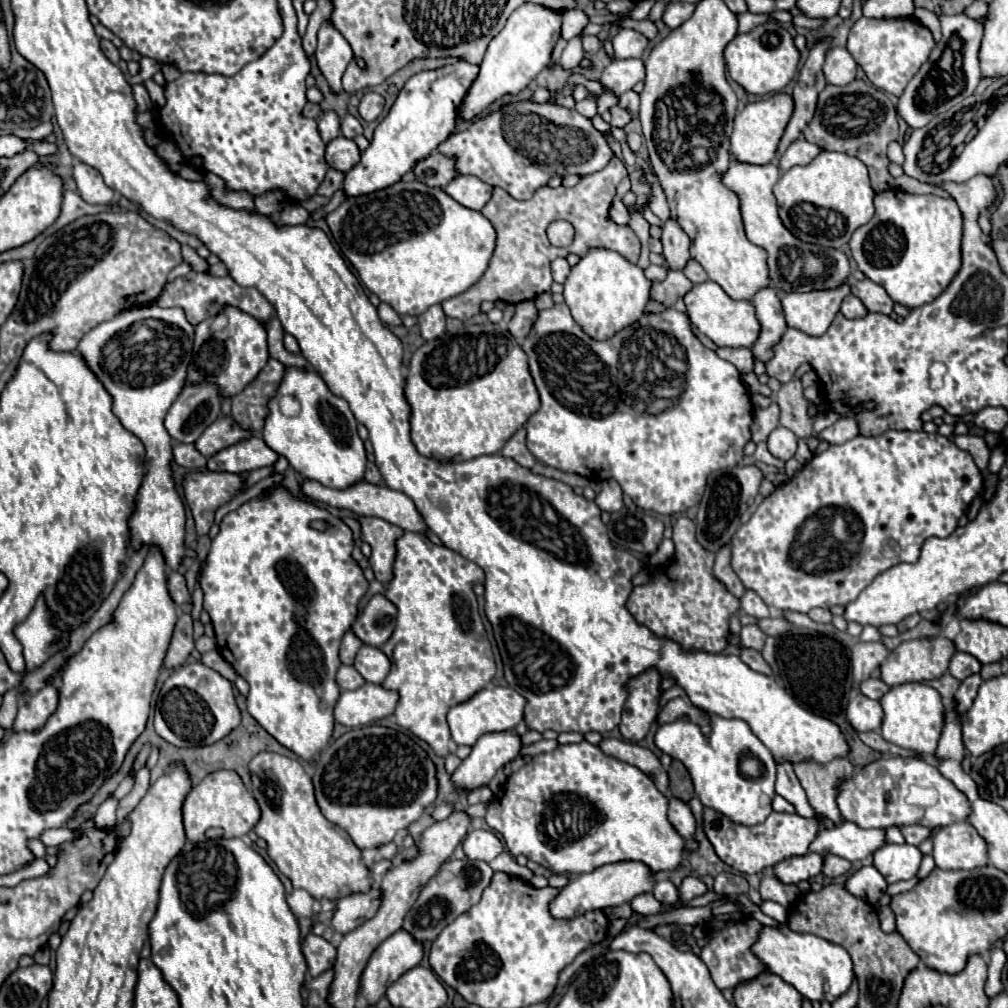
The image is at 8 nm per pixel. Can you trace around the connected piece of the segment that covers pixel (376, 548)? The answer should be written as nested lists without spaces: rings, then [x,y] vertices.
[[[359,517],[359,523],[361,523],[361,539],[367,541],[373,549],[369,559],[371,559],[375,577],[383,585],[387,585],[389,579],[393,577],[393,563],[395,563],[395,553],[397,553],[395,541],[405,531],[379,517]]]

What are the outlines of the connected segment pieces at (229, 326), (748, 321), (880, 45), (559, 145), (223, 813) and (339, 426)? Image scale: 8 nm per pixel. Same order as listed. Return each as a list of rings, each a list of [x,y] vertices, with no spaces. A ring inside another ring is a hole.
[[[225,307],[219,317],[209,317],[205,321],[201,321],[197,327],[195,327],[195,345],[193,345],[193,361],[189,365],[189,375],[187,375],[187,381],[189,383],[199,383],[199,381],[211,381],[211,383],[217,383],[221,387],[221,393],[223,395],[237,395],[239,391],[245,389],[245,385],[249,381],[253,381],[257,377],[257,373],[267,365],[267,331],[263,327],[261,321],[257,321],[255,317],[251,317],[249,313],[241,311],[241,309],[235,309],[235,307]],[[219,317],[225,317],[225,327],[223,329],[213,329],[215,325],[215,319]]]
[[[715,281],[693,285],[683,301],[687,305],[687,315],[691,323],[719,347],[751,347],[757,341],[759,321],[755,317],[755,307],[751,305],[751,301],[733,301]]]
[[[861,17],[849,33],[847,51],[853,55],[853,59],[863,67],[869,81],[887,93],[901,95],[911,77],[919,71],[919,67],[927,61],[931,49],[935,47],[935,41],[931,37],[931,31],[923,25],[919,25],[913,19],[867,19]]]
[[[519,101],[519,103],[503,105],[501,109],[475,119],[469,125],[469,129],[451,135],[437,149],[439,149],[439,153],[443,153],[445,157],[451,157],[455,161],[455,171],[459,175],[463,175],[463,173],[475,175],[489,185],[497,185],[497,187],[505,189],[515,199],[531,199],[533,193],[539,187],[547,185],[547,181],[553,175],[585,177],[595,171],[601,171],[613,157],[613,151],[611,151],[607,139],[603,137],[603,133],[599,133],[593,127],[591,119],[583,117],[581,113],[577,113],[573,109],[557,105],[557,103],[535,103],[535,101]]]
[[[215,771],[207,775],[201,783],[197,783],[183,803],[183,823],[189,841],[203,841],[205,831],[211,827],[225,829],[225,837],[243,837],[249,833],[261,817],[259,805],[253,793],[243,785],[241,777],[235,771]]]
[[[287,367],[287,373],[269,403],[269,417],[263,429],[265,443],[289,459],[291,467],[305,479],[319,481],[331,489],[347,489],[365,475],[365,449],[357,435],[357,421],[345,399],[333,395],[319,373]]]

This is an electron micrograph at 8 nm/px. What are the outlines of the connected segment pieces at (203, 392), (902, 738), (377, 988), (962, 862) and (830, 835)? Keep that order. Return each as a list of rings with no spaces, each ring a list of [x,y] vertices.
[[[185,385],[179,399],[171,405],[165,427],[169,435],[179,443],[195,443],[199,435],[219,417],[221,411],[221,393],[217,385]]]
[[[903,683],[893,687],[883,695],[881,707],[885,711],[881,735],[899,747],[911,749],[921,755],[933,755],[937,749],[937,741],[941,737],[941,729],[945,725],[945,707],[941,703],[941,695],[927,683]]]
[[[399,929],[373,951],[361,975],[359,995],[365,997],[367,1005],[375,1005],[391,983],[395,983],[405,971],[419,965],[421,957],[421,943],[417,943],[407,931]]]
[[[955,823],[941,827],[935,835],[933,849],[935,865],[939,869],[977,869],[989,865],[987,843],[971,823]]]
[[[843,821],[835,829],[821,829],[809,849],[819,855],[833,853],[849,861],[863,861],[883,845],[885,829],[863,829],[853,821]]]

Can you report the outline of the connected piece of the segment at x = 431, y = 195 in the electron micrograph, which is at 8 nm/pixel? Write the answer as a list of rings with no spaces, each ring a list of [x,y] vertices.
[[[397,181],[369,195],[347,197],[327,215],[327,225],[341,253],[357,269],[361,283],[399,315],[417,317],[427,307],[467,291],[485,273],[495,249],[495,229],[479,211],[459,205],[443,189],[431,189],[421,181]]]

